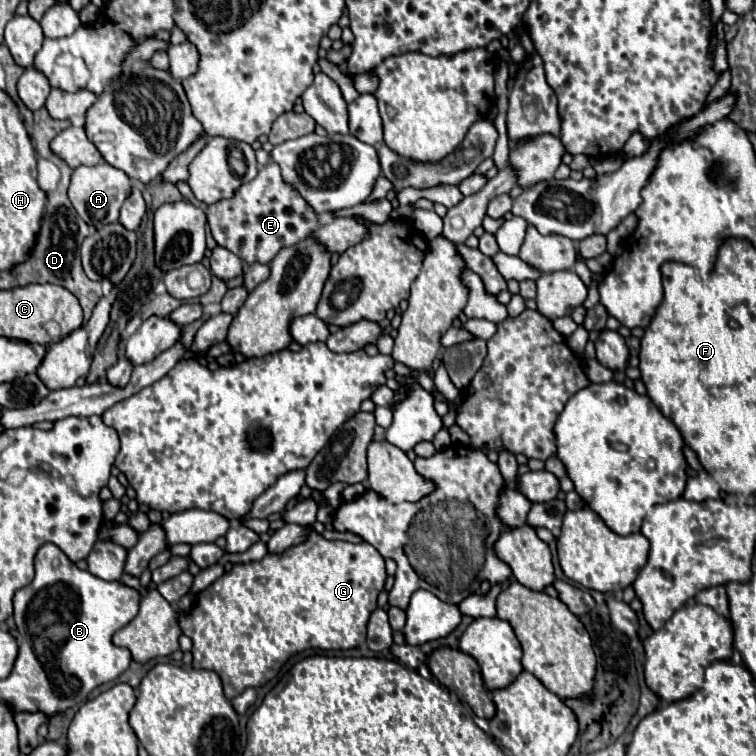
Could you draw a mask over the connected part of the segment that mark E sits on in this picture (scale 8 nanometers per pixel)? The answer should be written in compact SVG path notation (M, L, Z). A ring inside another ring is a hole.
M275 162L265 164L251 182L241 184L235 196L211 204L205 214L215 242L247 264L269 264L281 248L295 246L319 228L315 210L281 178L281 168Z

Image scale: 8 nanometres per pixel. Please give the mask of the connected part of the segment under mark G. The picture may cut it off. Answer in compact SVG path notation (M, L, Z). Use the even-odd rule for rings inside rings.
M311 528L303 544L295 544L281 554L267 554L259 562L235 564L229 574L223 574L197 596L193 610L179 618L183 634L193 640L193 668L215 670L223 680L227 700L233 700L245 688L257 688L269 682L293 654L307 648L355 648L365 642L367 622L377 608L377 596L385 586L385 578L383 556L371 544L325 540Z

